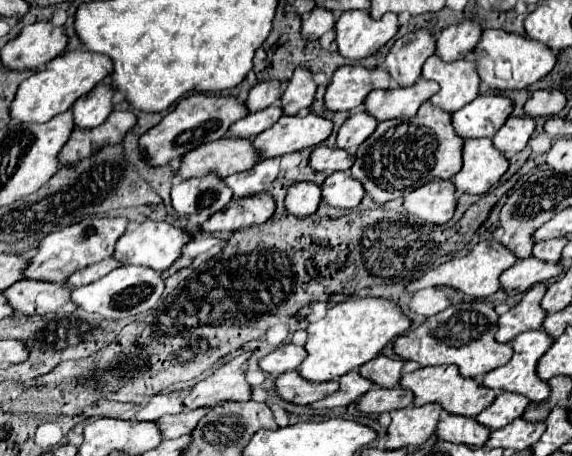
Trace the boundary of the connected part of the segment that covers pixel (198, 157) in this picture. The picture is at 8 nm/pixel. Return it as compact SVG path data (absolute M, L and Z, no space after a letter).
M222 138L206 142L196 150L188 152L176 170L178 180L188 180L206 174L218 174L226 178L236 172L250 170L258 162L258 154L250 140L244 138Z

